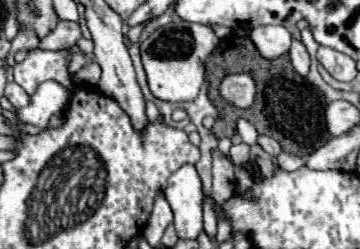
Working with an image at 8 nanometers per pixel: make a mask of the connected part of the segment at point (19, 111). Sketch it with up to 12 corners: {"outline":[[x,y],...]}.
{"outline":[[44,82],[30,104],[16,108],[20,124],[46,128],[68,106],[68,90]]}

